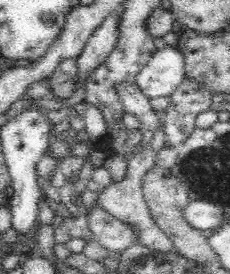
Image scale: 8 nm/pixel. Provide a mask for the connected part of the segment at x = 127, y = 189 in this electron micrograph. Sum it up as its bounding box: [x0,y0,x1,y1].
[87,146,175,253]

